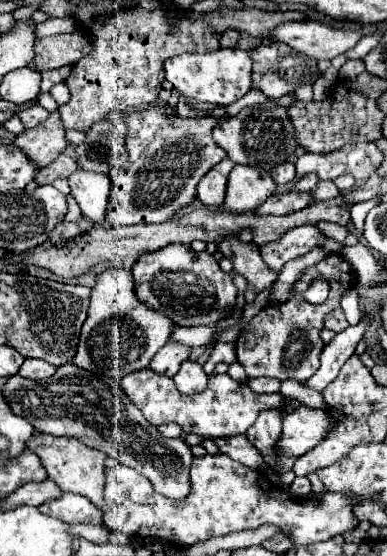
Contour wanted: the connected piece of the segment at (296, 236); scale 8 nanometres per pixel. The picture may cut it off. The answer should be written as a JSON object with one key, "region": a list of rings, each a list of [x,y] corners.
{"region":[[[302,225],[290,229],[280,241],[260,247],[260,253],[262,253],[262,259],[266,261],[266,265],[270,265],[270,269],[278,271],[278,269],[282,269],[282,265],[286,261],[306,255],[318,243],[320,243],[320,247],[326,249],[326,253],[340,253],[342,251],[342,245],[338,245],[334,239],[320,233],[314,225]]]}

